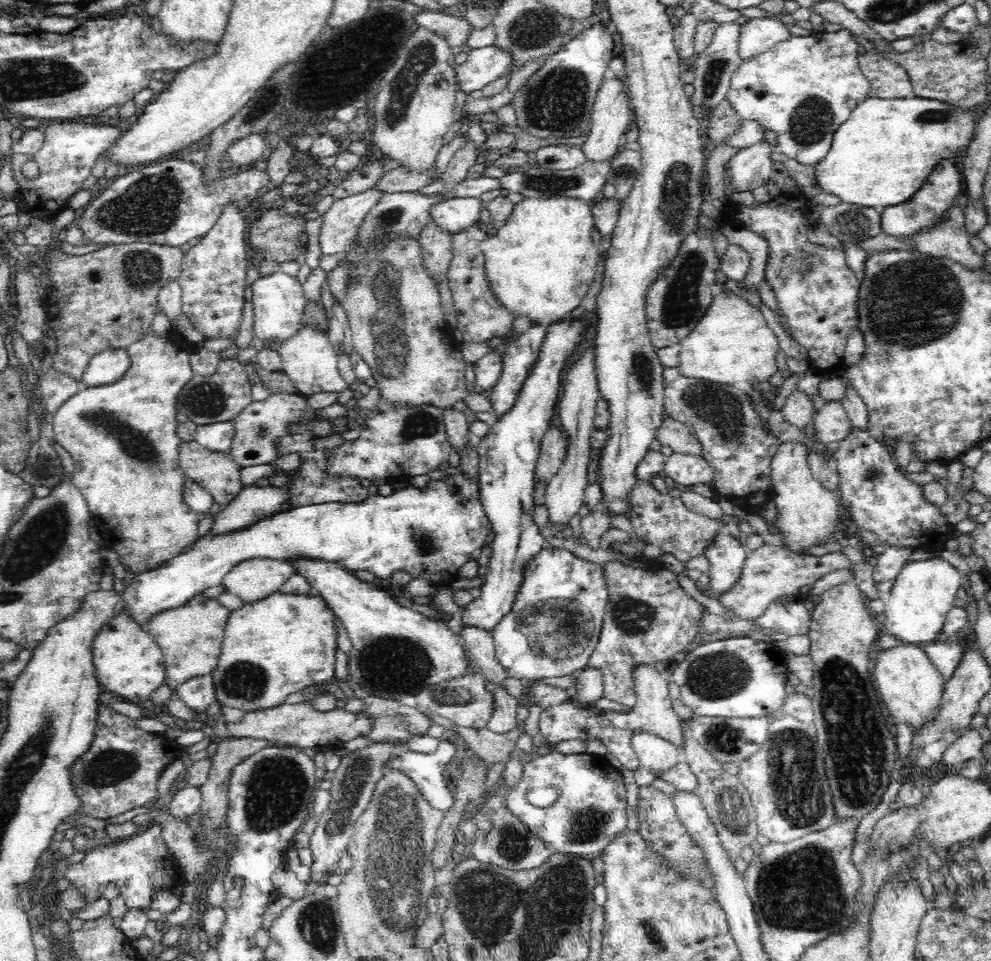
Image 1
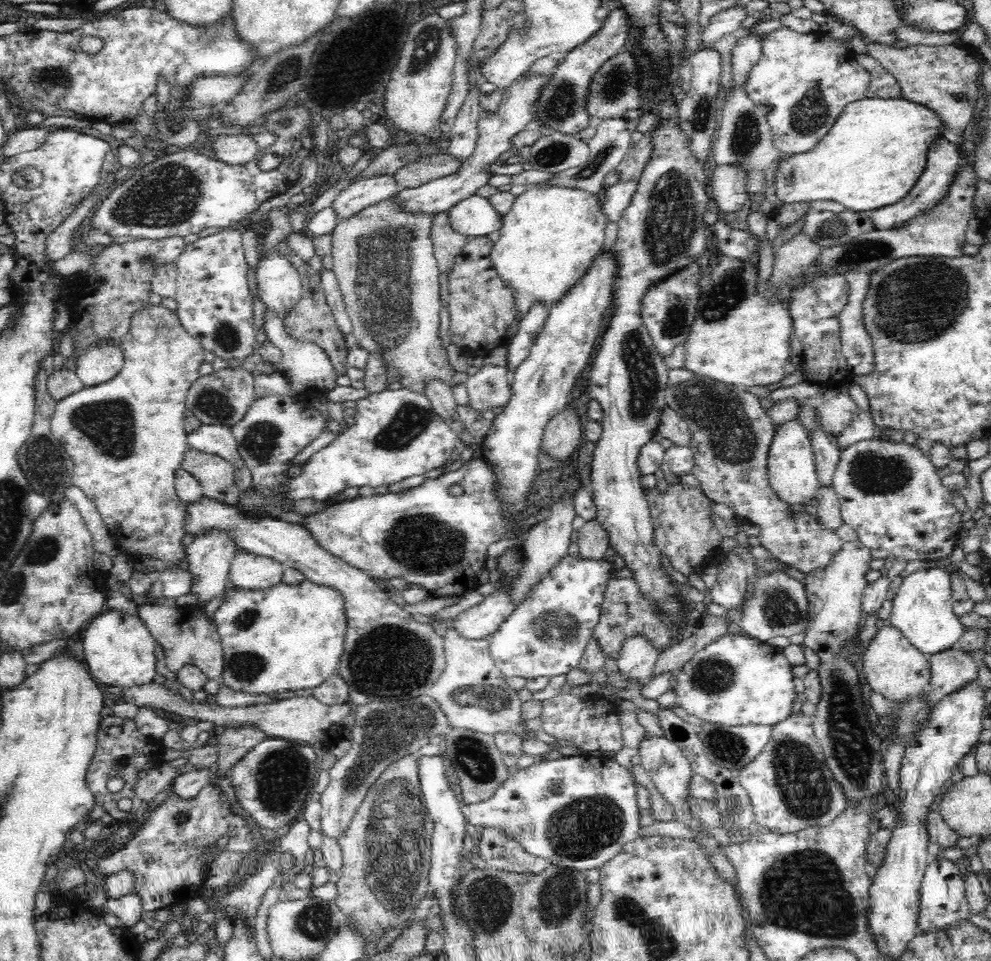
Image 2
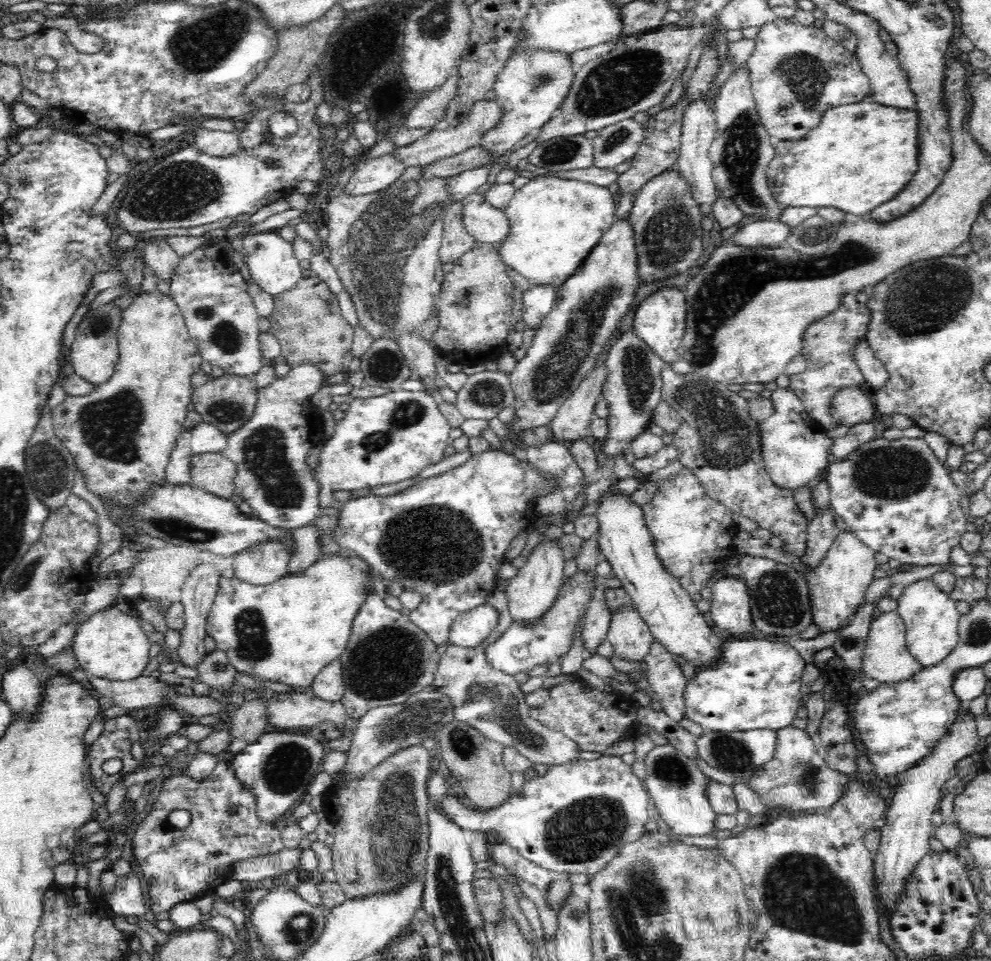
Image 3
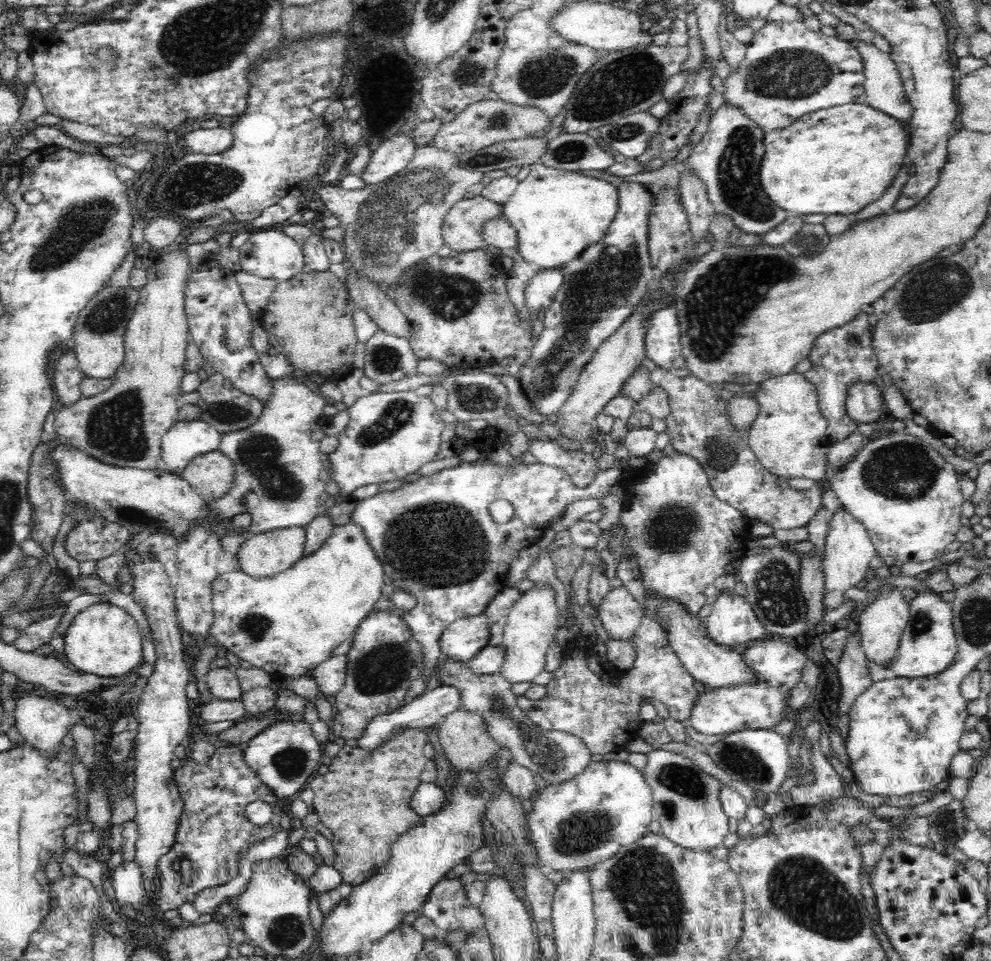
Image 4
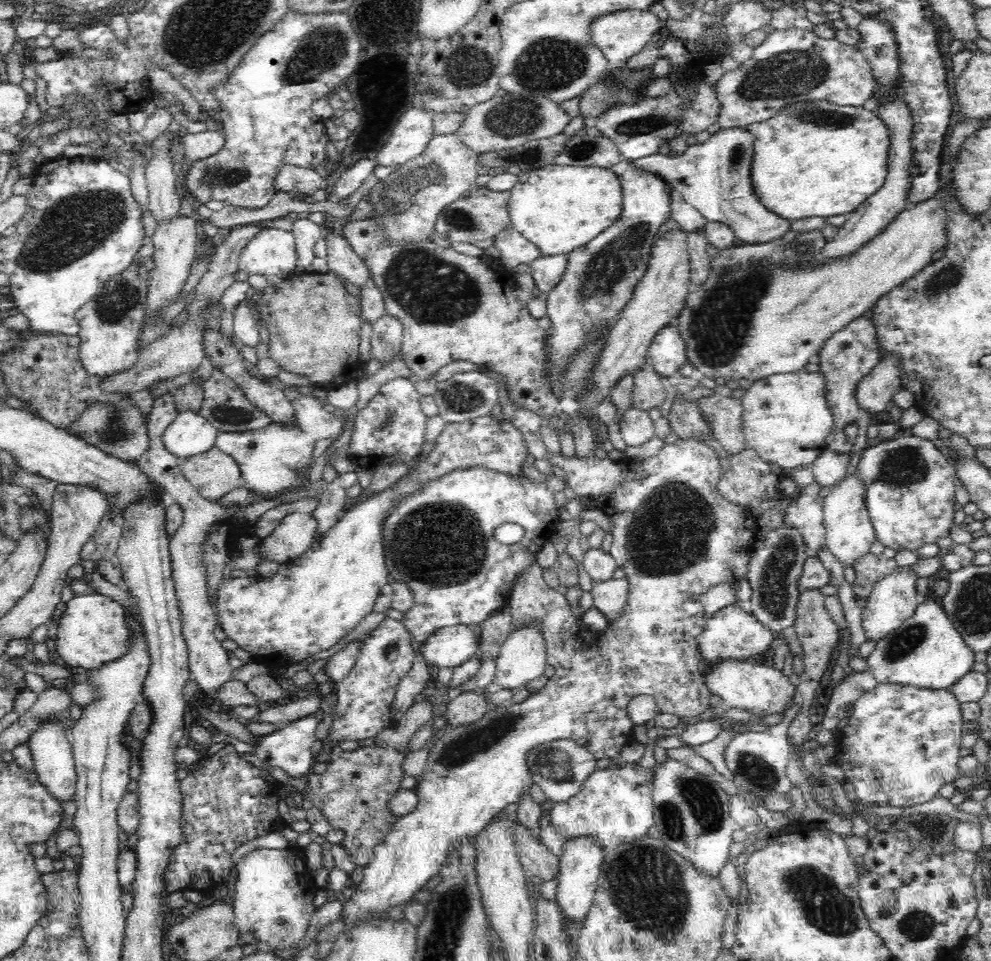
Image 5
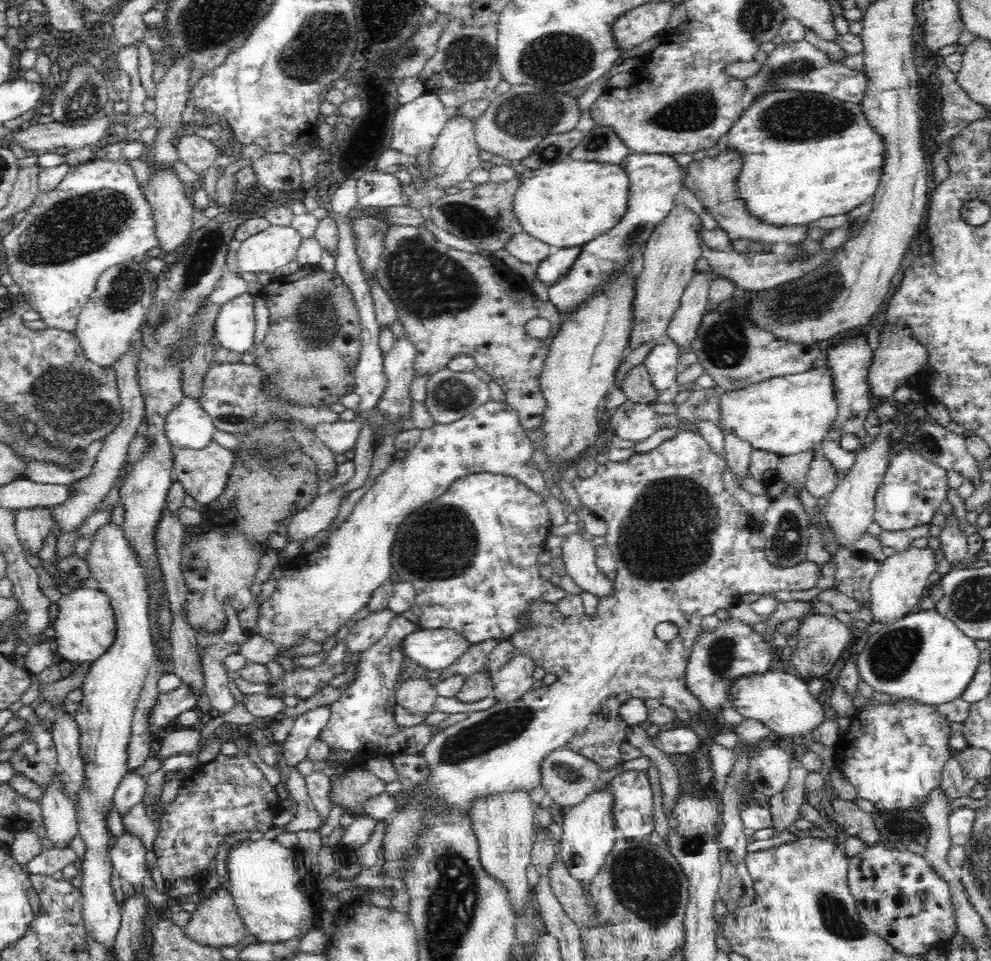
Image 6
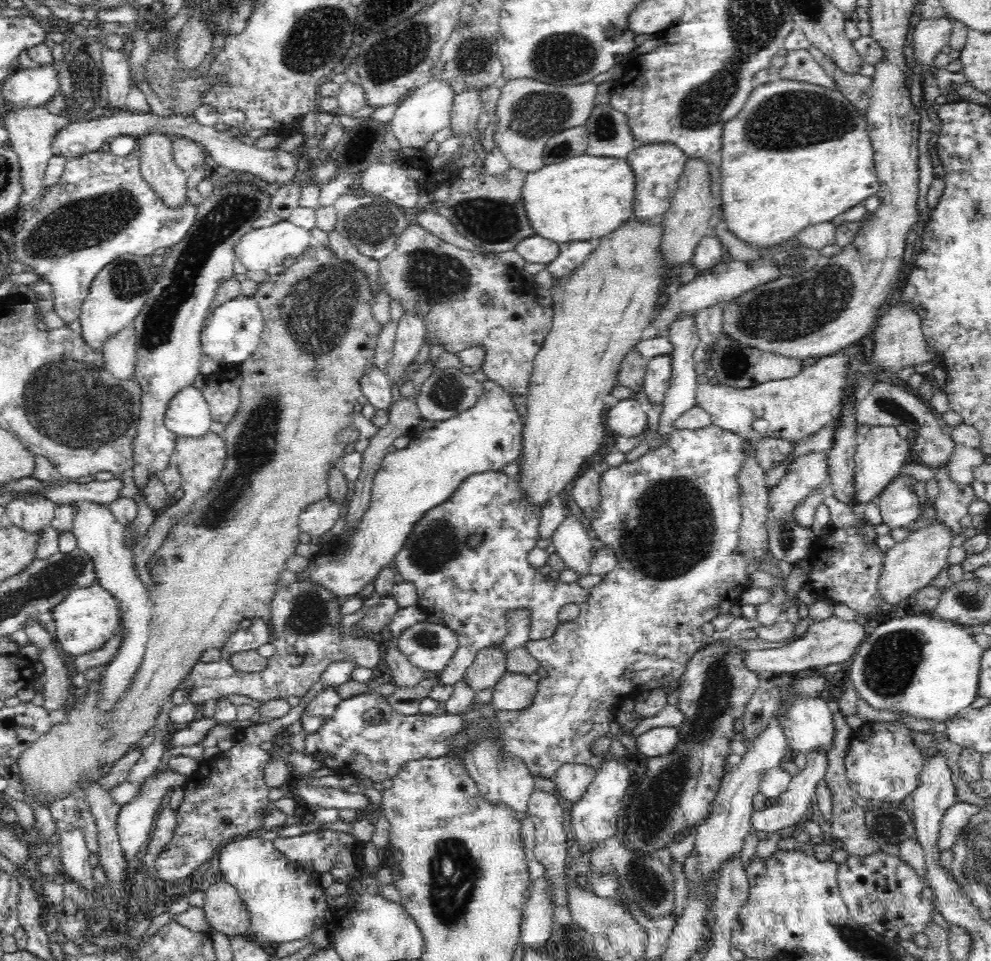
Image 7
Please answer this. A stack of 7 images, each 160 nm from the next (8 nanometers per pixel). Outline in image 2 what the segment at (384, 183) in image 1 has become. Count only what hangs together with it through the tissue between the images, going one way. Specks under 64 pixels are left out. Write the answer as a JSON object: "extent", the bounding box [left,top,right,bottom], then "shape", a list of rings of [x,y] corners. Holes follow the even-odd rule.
{"extent":[396,153,463,190],"shape":[[[448,153],[428,156],[396,171],[396,185],[399,190],[424,186],[427,182],[454,174],[462,164],[463,160]]]}

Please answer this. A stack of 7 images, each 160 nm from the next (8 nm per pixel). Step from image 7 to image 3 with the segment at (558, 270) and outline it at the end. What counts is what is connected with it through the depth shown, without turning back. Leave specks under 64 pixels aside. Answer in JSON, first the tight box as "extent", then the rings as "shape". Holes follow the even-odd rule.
{"extent":[522,284,558,328],"shape":[[[534,284],[530,290],[524,290],[522,319],[525,328],[538,328],[542,319],[552,310],[558,290],[558,284]]]}

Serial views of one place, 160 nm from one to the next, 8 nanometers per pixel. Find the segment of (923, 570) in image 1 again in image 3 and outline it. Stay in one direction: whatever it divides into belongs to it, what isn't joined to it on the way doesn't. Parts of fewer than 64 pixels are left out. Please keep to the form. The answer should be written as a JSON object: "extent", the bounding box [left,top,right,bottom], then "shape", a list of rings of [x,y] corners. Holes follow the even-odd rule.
{"extent":[898,579,959,669],"shape":[[[922,579],[906,586],[898,595],[898,613],[907,627],[906,647],[922,669],[940,664],[959,642],[959,616],[955,602],[931,580]]]}

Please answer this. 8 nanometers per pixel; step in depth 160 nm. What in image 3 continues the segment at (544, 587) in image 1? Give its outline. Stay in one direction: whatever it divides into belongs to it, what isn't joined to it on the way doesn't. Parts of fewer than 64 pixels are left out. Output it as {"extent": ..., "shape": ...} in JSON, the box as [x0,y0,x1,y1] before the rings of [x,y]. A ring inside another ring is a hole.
{"extent":[485,572,598,675],"shape":[[[576,572],[569,580],[564,580],[556,604],[546,612],[546,618],[542,625],[532,629],[514,625],[505,631],[500,638],[485,647],[485,657],[488,664],[496,670],[515,675],[520,671],[530,671],[540,664],[552,664],[556,660],[562,660],[572,647],[574,633],[579,628],[580,620],[584,620],[584,612],[591,590],[598,584],[595,573],[580,575]]]}

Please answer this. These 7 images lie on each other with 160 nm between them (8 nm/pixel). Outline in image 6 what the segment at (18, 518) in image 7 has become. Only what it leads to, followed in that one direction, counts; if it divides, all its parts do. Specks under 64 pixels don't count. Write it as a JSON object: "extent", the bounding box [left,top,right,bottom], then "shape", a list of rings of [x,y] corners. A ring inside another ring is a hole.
{"extent":[14,506,56,556],"shape":[[[42,506],[22,508],[14,511],[14,517],[16,535],[24,549],[24,555],[37,556],[50,534],[50,528],[56,526],[53,510]]]}

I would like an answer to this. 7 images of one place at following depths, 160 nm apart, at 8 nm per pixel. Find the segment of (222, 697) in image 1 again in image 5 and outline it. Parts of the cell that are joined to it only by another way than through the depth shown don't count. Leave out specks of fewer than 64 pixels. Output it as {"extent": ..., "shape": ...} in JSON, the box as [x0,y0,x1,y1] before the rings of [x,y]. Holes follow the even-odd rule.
{"extent":[216,411,529,669],"shape":[[[503,411],[498,416],[488,413],[467,421],[446,423],[442,432],[434,438],[432,450],[419,454],[416,468],[408,476],[403,475],[390,488],[380,491],[380,494],[368,498],[366,502],[354,506],[350,512],[342,514],[341,519],[320,541],[310,545],[310,549],[300,557],[281,564],[272,578],[228,577],[223,580],[218,586],[216,608],[217,622],[220,623],[227,639],[234,641],[242,650],[248,651],[252,662],[262,663],[274,669],[284,669],[293,664],[302,666],[309,656],[312,657],[317,652],[334,646],[360,623],[366,614],[373,611],[375,600],[380,595],[380,588],[391,581],[385,566],[383,533],[385,521],[393,510],[408,498],[418,495],[430,482],[436,482],[456,470],[484,468],[508,476],[524,476],[524,462],[529,453],[526,438],[512,424],[511,417],[512,413]]]}

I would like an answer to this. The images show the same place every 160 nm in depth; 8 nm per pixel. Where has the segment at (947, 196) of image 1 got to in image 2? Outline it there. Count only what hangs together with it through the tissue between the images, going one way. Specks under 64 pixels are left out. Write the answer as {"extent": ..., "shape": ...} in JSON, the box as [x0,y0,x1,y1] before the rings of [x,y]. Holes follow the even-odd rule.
{"extent":[867,133,962,230],"shape":[[[940,133],[933,138],[932,144],[928,146],[926,159],[924,172],[920,174],[918,182],[914,184],[904,198],[901,198],[894,204],[886,205],[873,211],[867,211],[867,216],[869,216],[874,228],[878,230],[890,230],[892,227],[900,226],[901,223],[909,221],[922,211],[937,205],[941,201],[941,198],[946,196],[955,172],[958,170],[958,165],[962,162],[959,149]]]}

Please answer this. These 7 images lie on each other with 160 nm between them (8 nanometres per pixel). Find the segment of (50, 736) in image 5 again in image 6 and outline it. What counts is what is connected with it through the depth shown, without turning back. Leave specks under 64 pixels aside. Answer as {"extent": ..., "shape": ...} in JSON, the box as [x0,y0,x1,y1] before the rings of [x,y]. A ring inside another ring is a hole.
{"extent":[40,774,80,850],"shape":[[[61,774],[43,791],[40,802],[44,829],[53,846],[60,850],[72,848],[76,836],[80,836],[76,810],[73,802],[63,792]]]}

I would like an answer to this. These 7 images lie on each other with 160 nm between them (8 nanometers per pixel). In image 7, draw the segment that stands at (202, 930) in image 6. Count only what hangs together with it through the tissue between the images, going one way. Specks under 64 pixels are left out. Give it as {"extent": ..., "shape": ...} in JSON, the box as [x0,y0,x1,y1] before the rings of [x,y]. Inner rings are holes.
{"extent":[203,880,251,936],"shape":[[[223,880],[212,883],[205,890],[203,906],[210,930],[226,936],[244,935],[251,919],[244,897],[236,886]]]}

